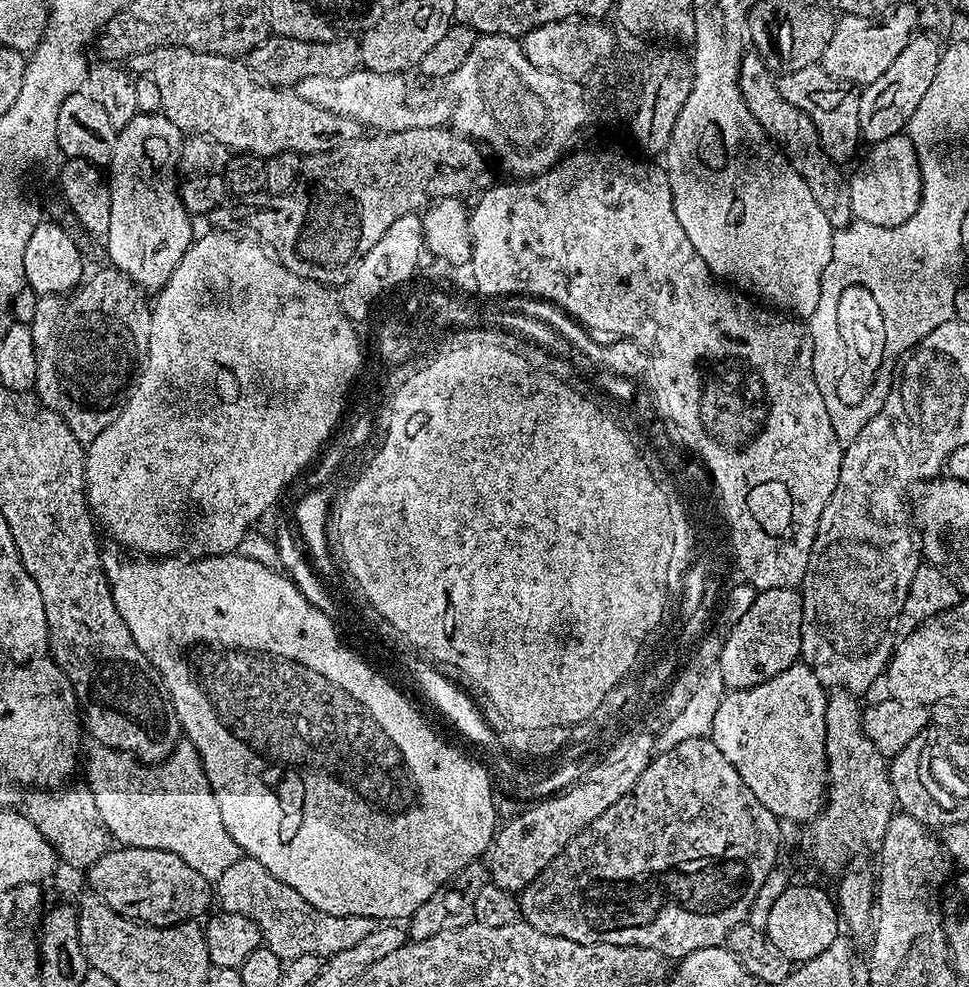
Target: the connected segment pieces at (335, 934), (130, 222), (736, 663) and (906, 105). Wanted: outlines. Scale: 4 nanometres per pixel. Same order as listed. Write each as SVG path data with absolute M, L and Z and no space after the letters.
M236 861L222 874L220 880L215 881L214 896L223 911L246 914L256 921L260 925L263 943L274 950L280 960L287 962L302 958L302 954L332 957L335 952L358 946L362 938L374 934L378 927L378 920L374 916L357 916L355 920L328 920L331 915L329 912L316 916L320 909L309 903L298 890L288 892L288 887L280 888L280 883L276 884L278 878L268 880L270 874L264 876L266 872L266 866L262 866L262 862L240 864Z
M154 112L138 114L117 131L112 163L106 168L110 190L110 230L106 234L109 261L111 267L125 272L148 294L166 286L194 239L194 220L180 201L176 180L181 139L178 126L170 118Z
M795 587L766 588L755 593L745 613L737 615L724 638L718 669L729 689L753 688L801 659L804 597Z
M932 34L913 35L906 50L902 50L902 54L894 58L890 70L886 70L882 78L878 78L860 92L858 118L860 135L865 141L877 142L903 133L907 129L908 120L914 114L914 110L918 110L918 102L926 98L926 90L930 90L930 82L934 82L934 74L938 74L942 44L936 40L939 39Z

